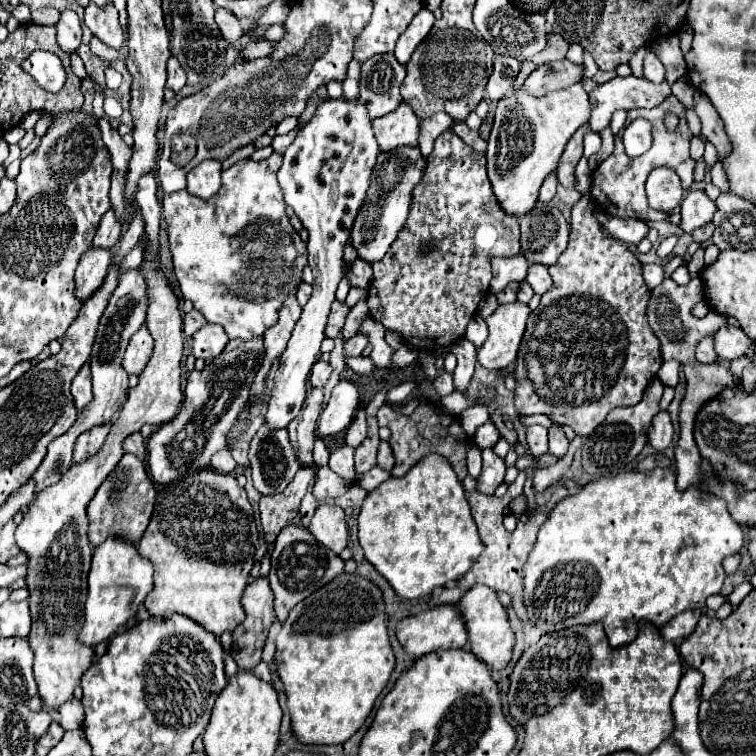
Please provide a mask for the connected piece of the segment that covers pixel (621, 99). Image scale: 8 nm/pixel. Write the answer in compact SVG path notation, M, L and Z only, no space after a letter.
M613 77L611 81L597 85L591 93L591 119L589 127L591 131L603 131L611 115L619 109L629 111L635 107L655 107L659 105L665 97L671 95L671 85L663 81L661 85L647 81L643 77Z

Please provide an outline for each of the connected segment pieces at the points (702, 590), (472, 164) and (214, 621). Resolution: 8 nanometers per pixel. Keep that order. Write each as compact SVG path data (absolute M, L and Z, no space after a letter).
M653 469L653 471L629 471L629 473L619 473L615 477L605 477L605 479L597 479L591 481L589 485L585 485L577 495L565 497L561 503L557 503L557 507L549 513L547 521L543 523L543 527L539 529L537 535L537 543L535 549L529 555L527 567L523 567L525 571L525 605L529 611L529 621L533 621L543 633L551 633L551 631L559 631L571 625L579 625L579 623L595 623L601 621L605 625L605 633L607 639L613 647L619 645L627 645L633 637L635 637L635 629L637 629L637 621L645 619L651 621L653 625L661 627L665 625L671 617L695 607L695 605L705 605L705 599L709 595L715 595L721 591L723 583L725 583L725 569L723 569L723 559L729 555L735 555L741 551L741 547L745 545L743 539L743 529L737 521L733 521L731 513L727 511L727 505L723 499L701 491L699 487L691 487L685 491L679 491L675 485L675 473L671 469Z
M453 131L441 133L433 153L427 157L423 181L415 187L407 225L401 229L397 241L393 241L387 255L371 265L373 281L367 295L369 317L391 331L397 331L405 343L417 347L417 351L445 349L465 335L467 323L475 317L479 303L489 293L489 281L493 277L491 259L513 257L519 253L519 221L511 213L503 213L487 177L485 153L475 153Z
M203 469L167 485L163 491L159 491L151 523L137 543L139 553L155 567L155 583L153 591L145 599L145 609L153 617L165 617L171 613L191 617L215 637L221 637L225 631L235 631L235 627L245 617L241 595L255 563L257 541L259 535L251 503L247 501L245 489L237 485L233 475L221 475L217 471Z

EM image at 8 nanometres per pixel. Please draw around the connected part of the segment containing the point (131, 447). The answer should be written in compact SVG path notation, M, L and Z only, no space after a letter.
M133 433L131 437L127 437L127 441L123 443L123 449L125 449L125 453L137 455L139 459L147 457L147 445L145 445L145 439L141 433Z

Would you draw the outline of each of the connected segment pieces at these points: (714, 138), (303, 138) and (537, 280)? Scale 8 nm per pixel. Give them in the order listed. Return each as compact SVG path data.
M695 91L695 113L701 119L703 137L717 147L719 159L725 157L731 151L731 143L729 143L729 139L727 139L727 135L723 131L723 123L721 123L719 113L711 105L709 97L705 93L701 93L701 91Z
M345 97L327 99L325 103L321 103L317 113L313 115L313 119L299 129L295 141L287 147L287 151L283 155L283 165L281 165L277 177L279 177L279 185L285 195L285 203L295 211L295 215L303 223L303 227L309 231L307 249L309 249L309 265L313 269L315 283L313 283L313 295L307 301L307 305L303 307L303 315L293 329L293 337L287 343L283 357L279 359L279 369L275 373L275 385L271 389L271 399L269 399L269 411L265 415L265 421L271 429L287 427L289 421L303 407L305 391L307 391L307 387L305 387L307 375L309 375L313 363L319 359L321 341L325 339L323 331L327 325L327 315L331 311L331 303L335 301L335 291L341 281L343 247L349 239L351 225L355 221L355 213L359 211L359 205L365 201L365 193L369 187L369 175L371 175L377 155L379 155L379 145L373 137L371 119L367 117L367 109L363 109L363 105L359 105L357 101L345 101Z
M535 263L535 265L529 267L529 273L527 273L527 279L525 279L525 281L527 281L527 283L533 287L533 291L539 293L539 295L543 295L545 291L549 291L551 285L553 285L553 279L551 279L551 275L549 275L549 267L547 267L547 265L539 265L539 263Z

